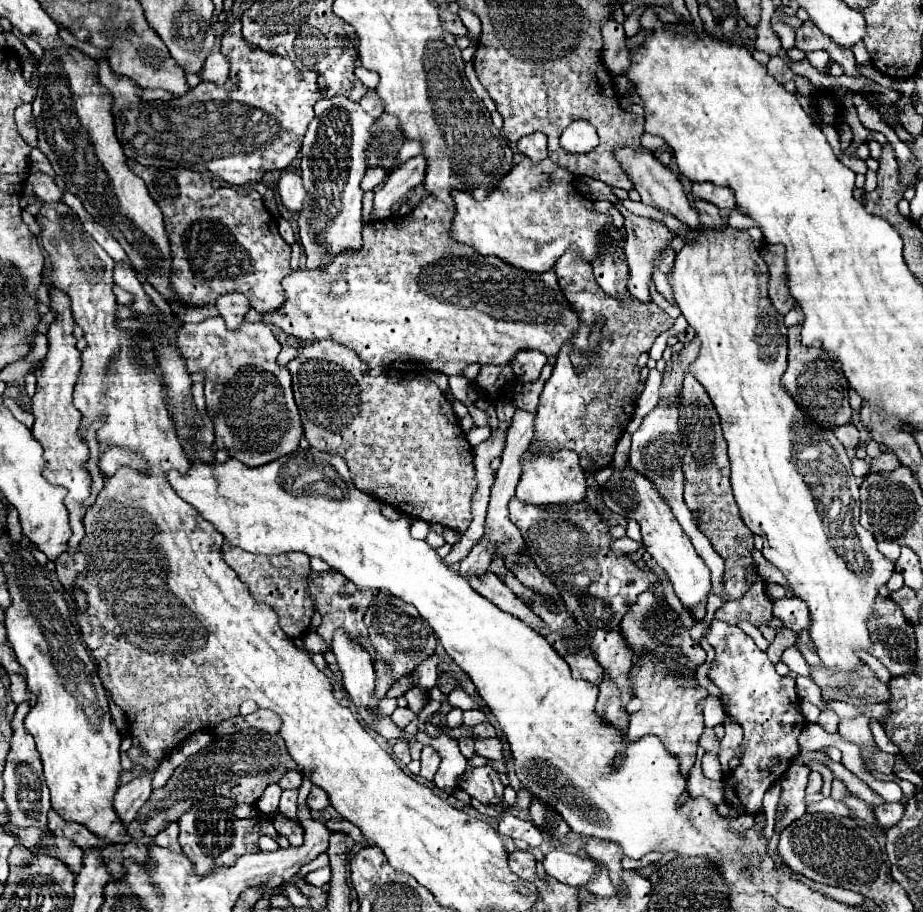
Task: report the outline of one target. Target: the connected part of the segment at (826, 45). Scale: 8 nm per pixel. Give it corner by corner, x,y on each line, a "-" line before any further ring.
805,21
795,35
795,47
801,51
817,51
817,49
833,49
835,43
829,41
811,21

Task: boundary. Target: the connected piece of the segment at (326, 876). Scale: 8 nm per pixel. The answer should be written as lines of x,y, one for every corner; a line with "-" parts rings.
323,867
323,869
307,873
307,883
315,885
315,887
323,887
329,879
331,879
331,867

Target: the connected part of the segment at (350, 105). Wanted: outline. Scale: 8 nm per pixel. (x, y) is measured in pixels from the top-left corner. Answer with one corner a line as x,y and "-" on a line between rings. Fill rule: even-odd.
335,95
323,97
315,105
315,119
309,123
309,129
301,147
301,177
307,189
307,201
303,211
299,213
299,241
305,249
307,267
323,267
329,261
327,253
339,253
343,249
359,249
361,247
361,227
363,227
363,189
361,179
367,171
367,145
373,137
373,119
361,109
359,103
349,97

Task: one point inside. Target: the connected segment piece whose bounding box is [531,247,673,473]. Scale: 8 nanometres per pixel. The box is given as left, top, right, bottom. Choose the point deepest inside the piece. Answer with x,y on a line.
587,412

